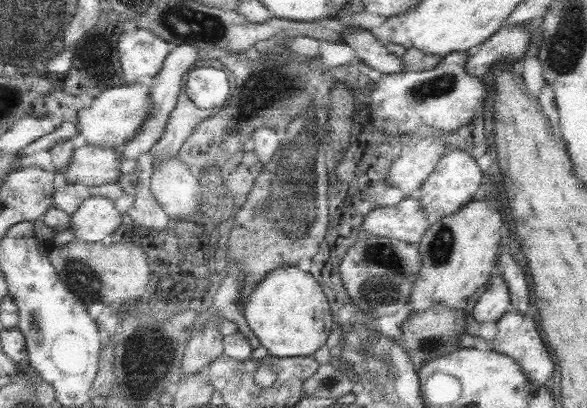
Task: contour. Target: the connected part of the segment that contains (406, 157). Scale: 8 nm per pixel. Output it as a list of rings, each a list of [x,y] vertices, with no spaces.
[[[422,139],[410,147],[410,151],[394,160],[385,177],[388,187],[398,187],[407,197],[413,196],[414,191],[434,171],[438,160],[444,155],[445,145],[438,139]]]

